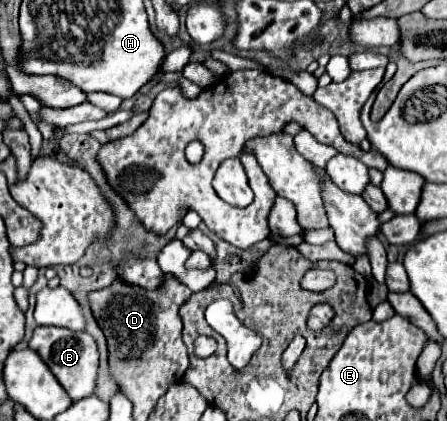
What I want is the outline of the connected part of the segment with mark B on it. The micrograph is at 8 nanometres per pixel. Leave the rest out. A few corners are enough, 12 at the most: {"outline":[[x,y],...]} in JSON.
{"outline":[[37,327],[29,349],[69,399],[93,393],[99,353],[89,333]]}

